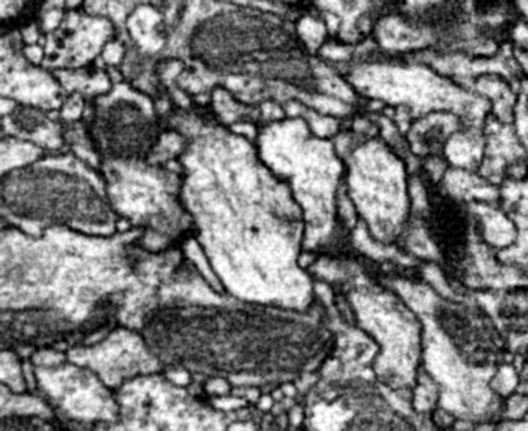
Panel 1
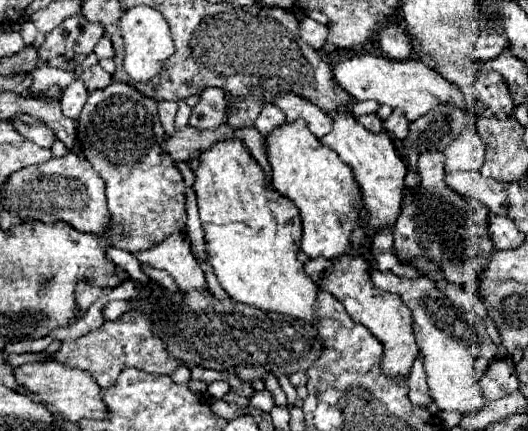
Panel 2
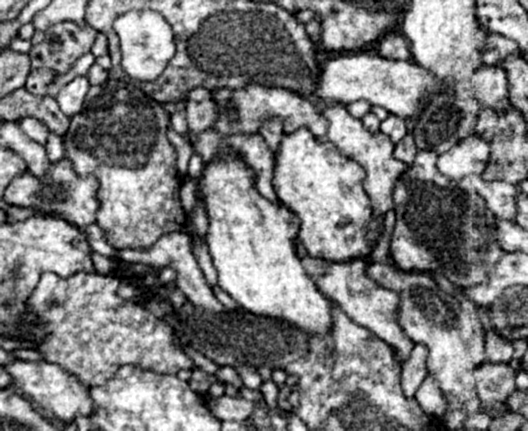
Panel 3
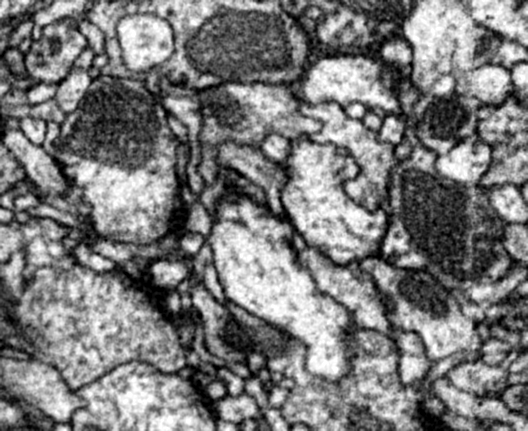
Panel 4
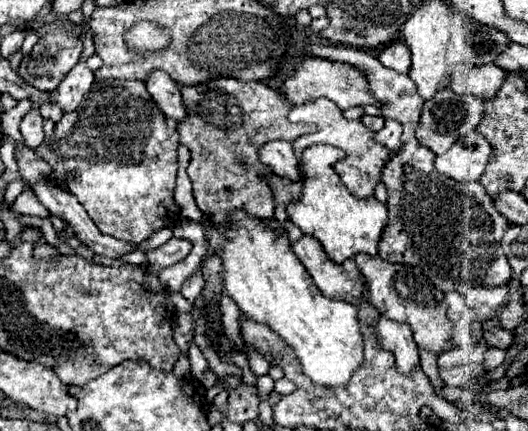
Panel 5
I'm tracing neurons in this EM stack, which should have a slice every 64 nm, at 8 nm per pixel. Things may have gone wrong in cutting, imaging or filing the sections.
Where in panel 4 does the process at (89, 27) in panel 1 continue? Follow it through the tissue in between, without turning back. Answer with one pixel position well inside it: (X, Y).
(48, 62)

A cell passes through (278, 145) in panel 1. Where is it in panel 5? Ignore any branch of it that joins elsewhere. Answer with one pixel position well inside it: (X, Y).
(346, 226)

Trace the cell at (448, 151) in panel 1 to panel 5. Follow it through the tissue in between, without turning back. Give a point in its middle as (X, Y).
(466, 161)

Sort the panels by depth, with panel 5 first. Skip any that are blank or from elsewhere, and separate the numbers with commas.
5, 4, 3, 2, 1

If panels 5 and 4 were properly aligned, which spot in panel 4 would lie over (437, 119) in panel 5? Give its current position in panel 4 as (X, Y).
(438, 120)

